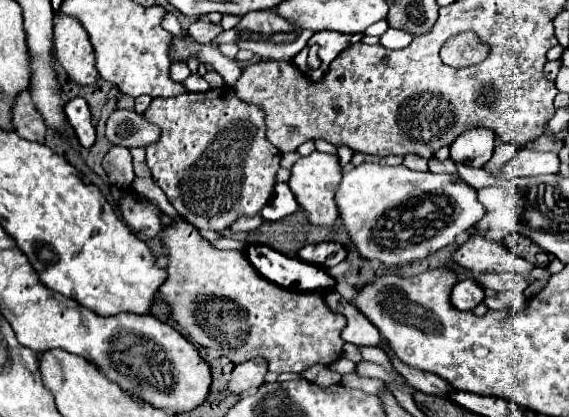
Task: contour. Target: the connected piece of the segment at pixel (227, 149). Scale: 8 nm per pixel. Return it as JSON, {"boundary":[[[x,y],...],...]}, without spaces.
{"boundary":[[[223,86],[223,88],[211,88],[207,92],[201,92],[201,94],[193,94],[193,92],[185,92],[181,96],[173,96],[173,98],[155,98],[149,106],[149,110],[145,112],[145,118],[153,124],[157,124],[161,128],[161,138],[147,146],[147,166],[151,168],[151,174],[153,174],[153,180],[161,186],[161,190],[165,192],[167,200],[175,206],[175,210],[179,212],[179,216],[183,220],[187,220],[189,224],[201,228],[201,230],[215,230],[215,232],[221,232],[225,228],[231,226],[233,220],[237,220],[239,216],[255,216],[261,212],[261,208],[269,202],[271,194],[273,194],[273,186],[275,186],[275,174],[279,170],[279,160],[281,160],[281,152],[267,140],[265,132],[267,132],[267,126],[265,126],[265,112],[257,106],[257,104],[249,104],[249,102],[243,102],[237,98],[235,90],[231,86]]]}

